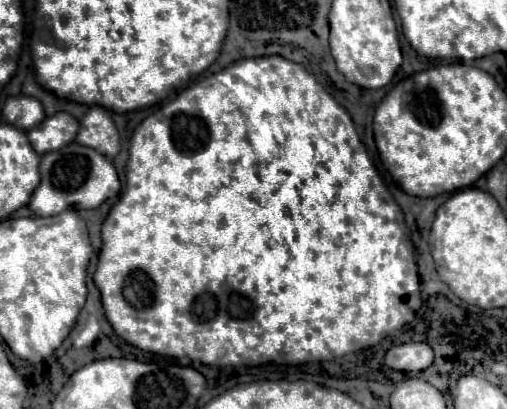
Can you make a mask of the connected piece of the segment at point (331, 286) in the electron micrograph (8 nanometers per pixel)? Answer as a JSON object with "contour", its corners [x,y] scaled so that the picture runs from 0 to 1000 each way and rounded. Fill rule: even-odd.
{"contour":[[[523,137],[523,142],[479,142],[479,147],[471,147],[471,152],[464,152],[464,156],[456,156],[456,161],[448,161],[448,166],[444,166],[444,171],[438,171],[438,174],[434,174],[434,176],[430,176],[430,178],[424,178],[424,181],[420,181],[420,183],[416,183],[416,186],[408,186],[408,191],[400,191],[400,196],[393,196],[393,200],[387,200],[387,203],[379,203],[379,205],[375,205],[375,208],[373,208],[373,215],[365,215],[365,220],[359,220],[359,222],[357,222],[357,225],[353,225],[353,235],[349,235],[349,240],[345,240],[345,244],[341,244],[341,249],[329,249],[329,254],[321,254],[321,264],[318,264],[318,279],[321,279],[321,284],[318,284],[318,289],[310,289],[310,279],[298,279],[298,284],[294,284],[294,289],[286,289],[286,293],[282,293],[282,298],[278,298],[278,303],[274,303],[274,308],[270,308],[270,313],[266,313],[266,323],[262,323],[262,333],[258,333],[258,352],[254,352],[254,396],[250,396],[250,411],[249,411],[249,455],[247,455],[247,457],[245,457],[245,460],[243,460],[243,465],[241,465],[241,469],[239,469],[239,474],[237,474],[237,479],[235,479],[235,494],[231,494],[231,499],[227,499],[227,504],[223,504],[223,509],[219,509],[219,518],[215,518],[215,528],[211,528],[211,533],[207,533],[207,543],[203,543],[203,557],[199,557],[199,582],[203,582],[203,589],[201,589],[201,601],[199,601],[199,609],[197,609],[197,616],[195,616],[195,645],[191,645],[191,665],[187,665],[187,675],[183,675],[183,680],[187,680],[187,694],[191,694],[191,704],[195,704],[195,711],[197,711],[197,719],[199,719],[199,733],[203,733],[203,753],[207,753],[207,773],[211,773],[211,768],[215,768],[215,773],[211,773],[211,782],[215,782],[215,792],[219,792],[219,797],[223,797],[223,807],[235,807],[235,817],[250,817],[250,826],[258,826],[258,807],[250,807],[250,797],[258,797],[258,787],[282,787],[282,856],[286,856],[286,861],[302,861],[302,866],[318,866],[318,870],[333,870],[333,875],[345,875],[345,878],[355,878],[355,875],[373,875],[373,880],[393,880],[393,885],[400,885],[400,890],[412,890],[412,895],[464,895],[464,897],[465,897],[465,900],[467,900],[467,895],[469,895],[469,900],[473,900],[473,897],[477,897],[477,895],[479,895],[479,890],[491,890],[491,897],[499,897],[499,900],[501,900],[501,890],[503,890],[503,900],[509,900],[509,897],[513,897],[513,895],[519,895],[519,892],[525,892],[525,890],[542,890],[542,892],[550,892],[550,895],[556,895],[556,912],[560,912],[560,910],[562,910],[562,907],[564,907],[564,912],[566,912],[566,917],[576,917],[576,914],[588,914],[588,912],[594,912],[594,910],[596,910],[596,912],[600,912],[600,914],[602,914],[602,912],[611,912],[611,914],[613,914],[613,917],[637,917],[637,919],[643,919],[643,922],[661,922],[661,924],[673,924],[673,919],[645,919],[645,914],[633,914],[633,890],[629,890],[629,885],[653,885],[653,880],[657,880],[657,885],[661,885],[661,880],[669,880],[669,875],[680,875],[680,866],[692,866],[692,861],[700,861],[700,856],[708,856],[708,851],[724,851],[724,846],[740,846],[740,841],[748,841],[748,836],[751,836],[751,826],[755,826],[755,822],[763,822],[763,817],[767,817],[767,812],[775,812],[775,807],[787,807],[787,802],[791,802],[791,797],[795,797],[795,792],[803,792],[803,787],[811,787],[811,782],[815,782],[815,778],[819,778],[819,773],[815,773],[815,768],[819,768],[819,763],[822,763],[822,758],[826,758],[826,753],[830,753],[830,719],[826,719],[826,665],[824,665],[824,655],[822,655],[822,645],[821,645],[821,638],[819,638],[819,626],[817,626],[817,611],[819,611],[819,606],[817,606],[817,601],[815,601],[815,592],[813,592],[813,589],[811,589],[811,582],[809,582],[809,579],[807,579],[807,575],[805,575],[805,570],[803,570],[803,560],[801,560],[801,553],[799,553],[799,538],[797,538],[797,528],[795,528],[795,518],[791,518],[791,509],[787,509],[787,499],[783,499],[783,494],[779,494],[779,484],[775,484],[775,479],[771,479],[771,474],[767,474],[767,465],[765,465],[765,462],[763,462],[763,460],[759,460],[759,450],[755,450],[755,440],[751,440],[751,430],[748,430],[748,425],[744,425],[744,416],[740,416],[740,406],[738,406],[738,403],[736,403],[736,399],[734,399],[734,394],[732,394],[732,391],[728,391],[728,381],[724,381],[724,367],[720,367],[720,357],[716,357],[716,347],[712,347],[712,342],[708,342],[708,333],[704,333],[704,320],[702,320],[702,313],[700,313],[700,306],[698,306],[698,301],[696,301],[696,293],[694,293],[694,291],[692,291],[692,286],[690,286],[690,281],[688,281],[688,279],[684,279],[684,269],[680,269],[680,264],[677,264],[677,259],[669,259],[669,254],[665,254],[665,249],[661,249],[661,244],[657,244],[657,240],[653,240],[653,235],[649,235],[649,230],[645,230],[645,220],[641,220],[641,215],[637,215],[637,210],[633,210],[633,205],[629,205],[629,200],[625,200],[625,196],[621,196],[621,186],[613,186],[613,181],[609,181],[609,176],[606,176],[606,171],[602,171],[602,166],[598,166],[598,161],[594,161],[594,156],[582,156],[582,152],[574,152],[574,147],[562,147],[562,142],[558,142],[558,137]],[[381,279],[389,279],[389,284],[396,284],[396,289],[400,289],[400,298],[404,298],[404,303],[400,303],[400,308],[408,308],[408,313],[381,313]],[[349,328],[353,328],[353,337],[357,337],[357,347],[377,347],[377,352],[353,352],[353,386],[365,386],[365,391],[369,391],[369,435],[321,435],[321,411],[325,411],[325,357],[349,357]],[[306,435],[314,435],[314,455],[290,455],[290,445],[306,445]]]}

